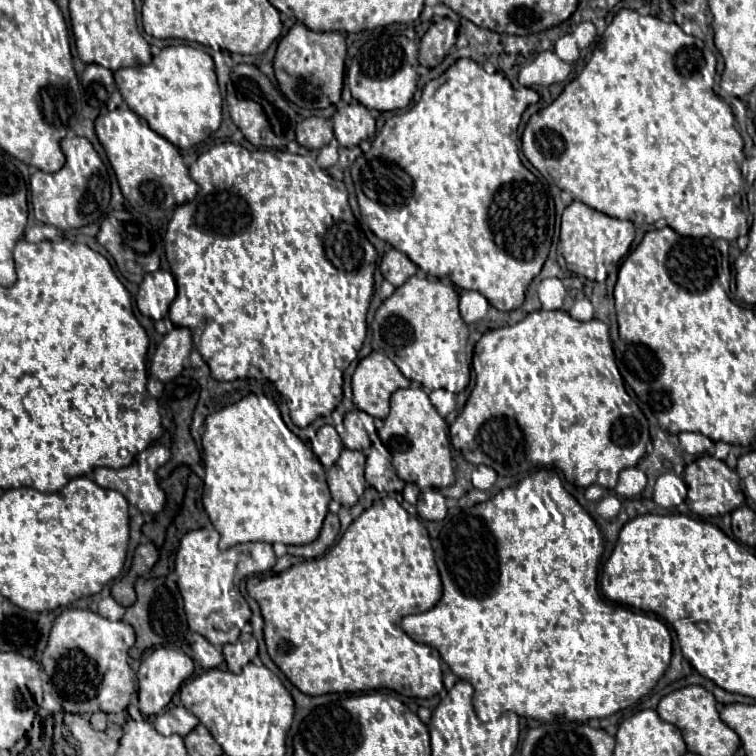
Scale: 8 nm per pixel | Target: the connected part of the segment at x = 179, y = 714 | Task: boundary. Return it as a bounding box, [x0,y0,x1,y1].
[153,704,199,737]

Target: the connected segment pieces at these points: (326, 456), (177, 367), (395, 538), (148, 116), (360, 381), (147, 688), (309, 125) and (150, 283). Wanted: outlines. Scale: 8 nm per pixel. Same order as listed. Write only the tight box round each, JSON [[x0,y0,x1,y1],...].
[[311,425,343,469],[149,327,193,381],[247,497,443,697],[115,45,223,149],[353,351,409,419],[137,647,193,717],[297,117,333,149],[135,269,177,321]]

